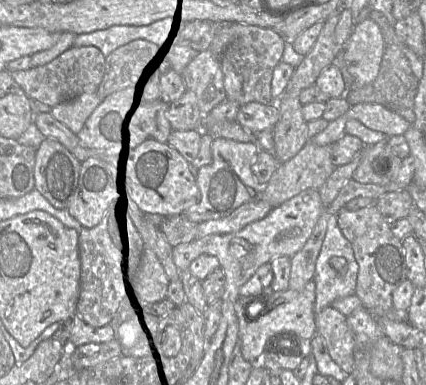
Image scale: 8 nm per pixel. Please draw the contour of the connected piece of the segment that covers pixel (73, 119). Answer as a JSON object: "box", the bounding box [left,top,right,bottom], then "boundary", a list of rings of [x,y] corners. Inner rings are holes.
{"box":[49,93,101,135],"boundary":[[[84,93],[49,109],[51,116],[77,135],[87,118],[101,103],[97,93]]]}

